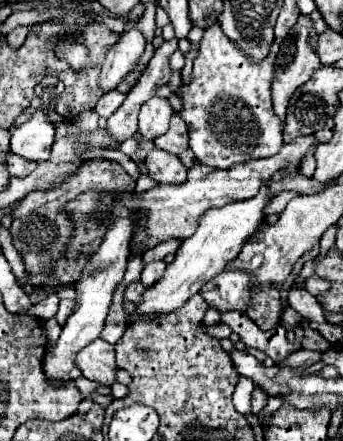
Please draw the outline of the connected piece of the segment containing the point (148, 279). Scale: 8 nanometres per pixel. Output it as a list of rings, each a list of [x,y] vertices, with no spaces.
[[[158,260],[158,262],[150,262],[150,264],[146,264],[146,268],[142,270],[142,278],[140,278],[142,284],[148,288],[152,282],[156,282],[156,280],[162,278],[164,270],[166,270],[166,262],[164,262],[164,260]]]

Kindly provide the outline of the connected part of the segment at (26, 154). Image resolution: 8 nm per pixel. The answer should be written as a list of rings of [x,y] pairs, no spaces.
[[[36,110],[32,120],[12,128],[10,152],[32,162],[48,160],[54,142],[54,126],[46,120],[46,110]]]

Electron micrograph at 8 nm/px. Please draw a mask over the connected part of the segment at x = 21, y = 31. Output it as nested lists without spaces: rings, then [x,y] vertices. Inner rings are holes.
[[[18,26],[18,28],[14,28],[10,34],[8,34],[8,44],[12,46],[12,48],[20,48],[22,44],[24,44],[24,40],[26,40],[26,36],[28,36],[28,26]]]

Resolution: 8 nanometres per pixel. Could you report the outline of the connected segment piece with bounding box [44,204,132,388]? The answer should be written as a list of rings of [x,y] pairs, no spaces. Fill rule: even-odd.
[[[116,204],[114,224],[108,228],[100,250],[92,256],[92,260],[88,264],[88,272],[84,274],[84,278],[80,282],[76,282],[76,308],[68,316],[68,322],[62,328],[58,342],[44,356],[44,374],[52,388],[58,388],[62,382],[76,380],[78,376],[82,376],[82,372],[74,364],[74,358],[84,346],[94,342],[104,328],[104,320],[106,320],[106,314],[108,314],[108,308],[112,302],[112,292],[114,292],[116,284],[122,280],[124,270],[126,270],[126,260],[130,256],[130,238],[132,238],[132,212],[126,212],[126,208],[120,208]],[[94,268],[100,268],[100,272],[92,274],[90,270],[94,270]]]

